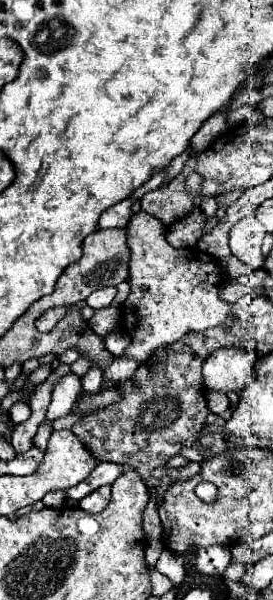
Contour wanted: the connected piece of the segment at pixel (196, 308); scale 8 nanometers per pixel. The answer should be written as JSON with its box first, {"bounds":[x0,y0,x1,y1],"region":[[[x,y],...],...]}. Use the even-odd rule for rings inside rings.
{"bounds":[123,211,230,363],"region":[[[139,211],[127,223],[129,259],[129,297],[123,303],[123,329],[131,337],[125,357],[143,363],[155,349],[175,343],[189,331],[203,331],[221,324],[230,311],[229,303],[219,297],[223,269],[217,261],[197,247],[175,249],[167,243],[163,223]],[[131,313],[133,317],[127,317]]]}

